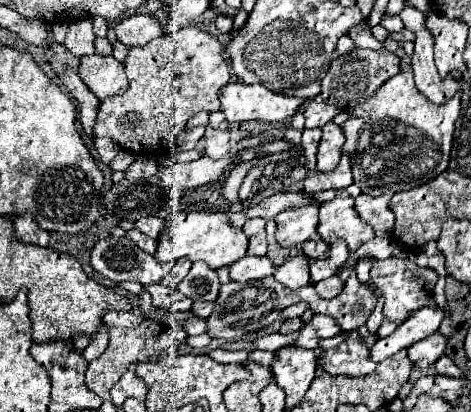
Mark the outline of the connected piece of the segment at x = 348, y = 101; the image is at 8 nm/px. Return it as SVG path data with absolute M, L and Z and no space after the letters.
M354 47L352 51L344 53L344 55L338 55L324 81L322 81L322 101L340 109L340 111L346 111L346 113L352 113L354 107L358 103L362 103L366 97L374 95L376 89L380 89L392 75L396 75L400 71L400 61L394 53L386 51L386 49L380 49L380 51L372 51L372 49L360 49L360 47Z

